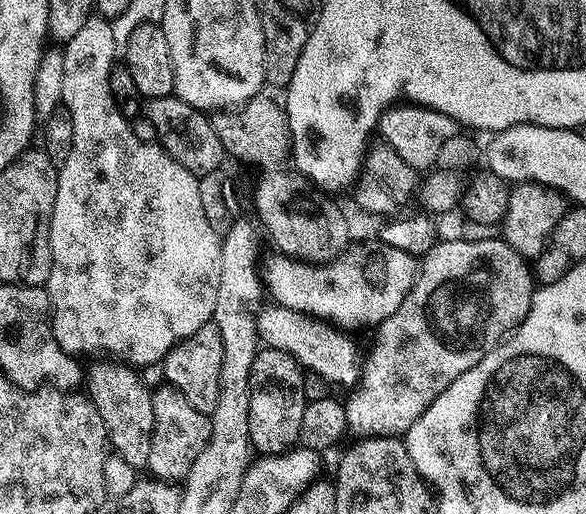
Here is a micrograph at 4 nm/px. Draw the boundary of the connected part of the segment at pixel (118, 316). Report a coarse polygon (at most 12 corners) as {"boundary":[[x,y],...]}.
{"boundary":[[61,48],[55,312],[141,369],[211,322],[198,176],[132,133],[119,49]]}

